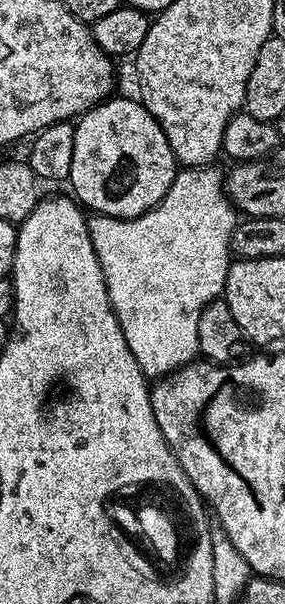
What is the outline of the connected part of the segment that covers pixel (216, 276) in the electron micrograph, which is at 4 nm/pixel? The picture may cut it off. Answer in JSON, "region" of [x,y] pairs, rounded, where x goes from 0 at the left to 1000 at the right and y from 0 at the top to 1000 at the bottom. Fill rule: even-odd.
{"region":[[[628,276],[618,295],[589,315],[589,321],[575,321],[575,328],[544,344],[491,354],[477,361],[425,364],[421,361],[330,354],[309,364],[323,407],[337,414],[337,427],[351,434],[351,447],[365,454],[365,467],[379,480],[379,493],[393,500],[393,513],[421,533],[421,546],[435,546],[435,563],[449,566],[449,576],[463,579],[463,586],[477,586],[477,599],[491,599],[491,613],[516,626],[589,623],[600,616],[618,616],[625,611],[642,609],[649,603],[670,601],[698,588],[695,548],[702,546],[702,520],[747,497],[768,495],[793,482],[793,462],[800,460],[800,447],[814,435],[807,402],[814,401],[814,387],[842,368],[842,358],[821,339],[807,336],[807,326],[793,323],[782,280],[772,281],[751,276]]]}

